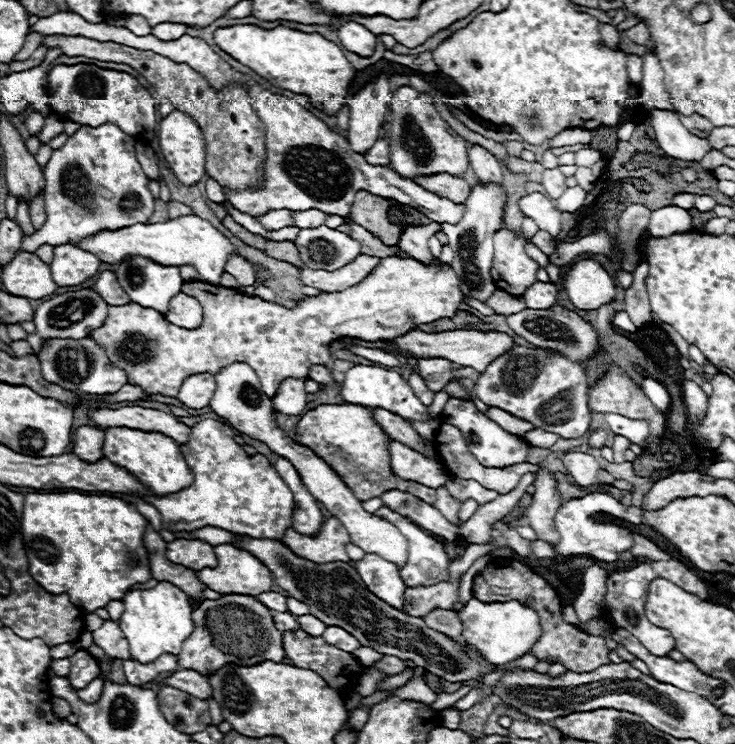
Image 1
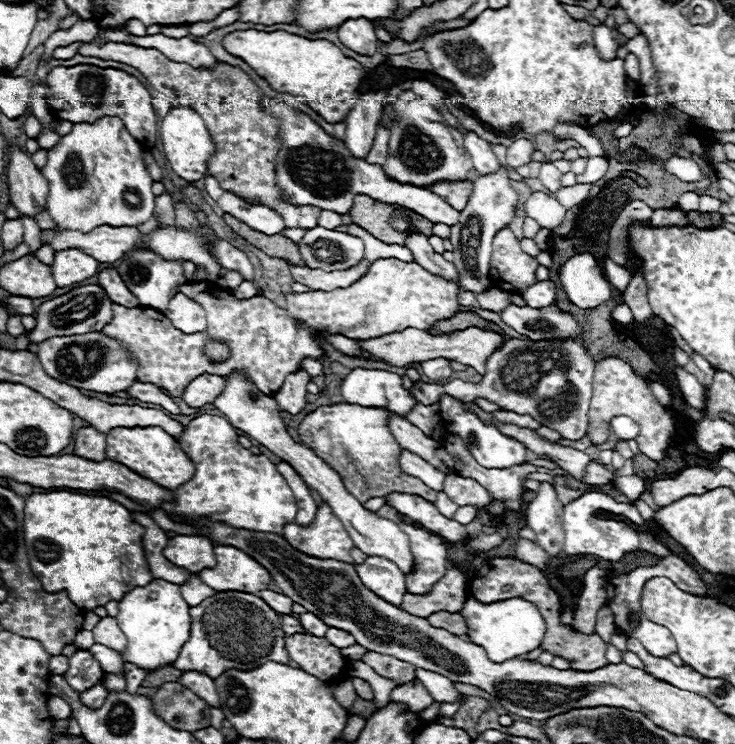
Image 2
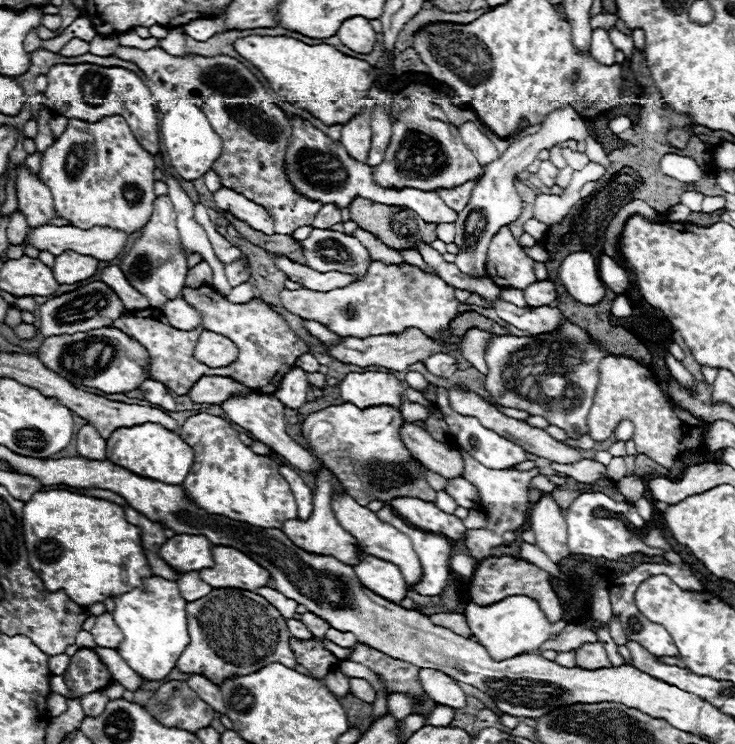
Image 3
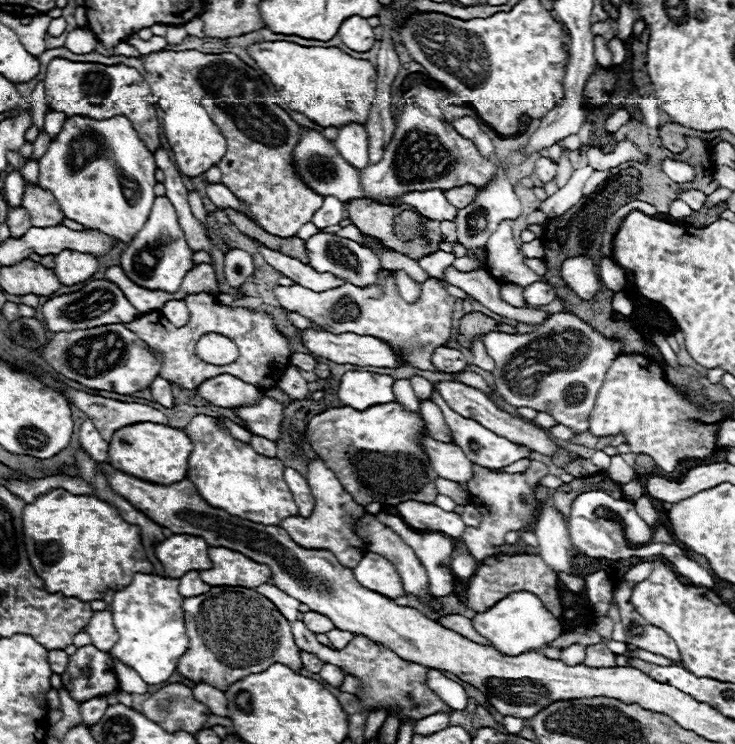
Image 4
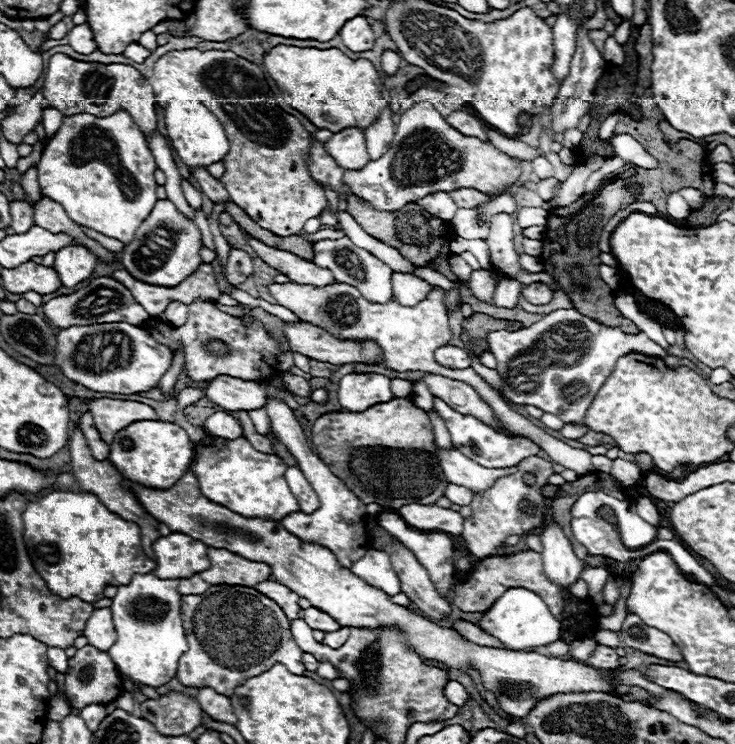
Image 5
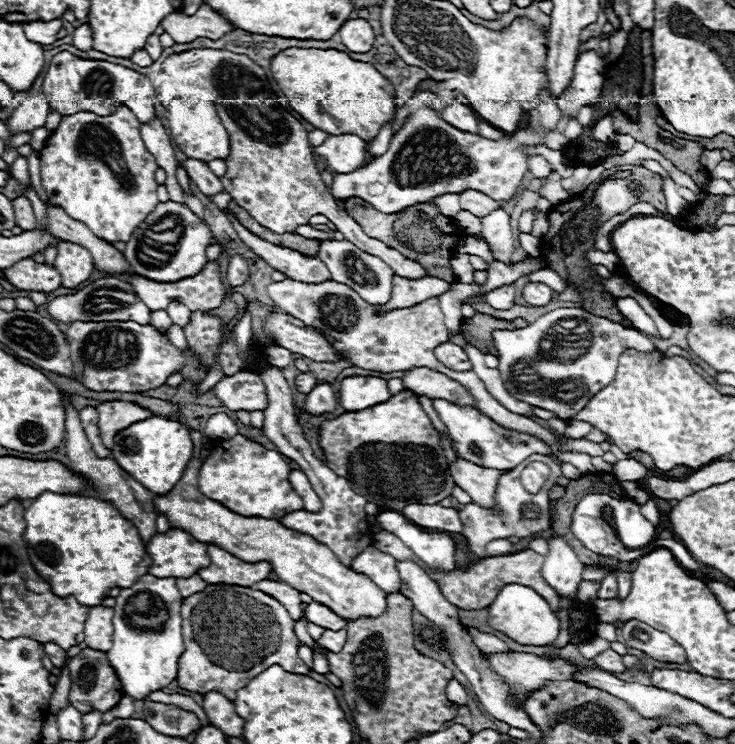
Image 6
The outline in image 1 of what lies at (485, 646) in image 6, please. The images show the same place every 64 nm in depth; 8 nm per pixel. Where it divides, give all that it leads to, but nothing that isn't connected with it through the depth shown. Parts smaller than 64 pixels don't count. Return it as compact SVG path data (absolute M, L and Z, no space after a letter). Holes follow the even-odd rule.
M434 608L432 612L428 612L426 616L422 616L424 624L428 624L428 628L442 632L454 640L460 640L460 632L462 632L462 624L458 620L458 614L452 610L444 610L444 608Z

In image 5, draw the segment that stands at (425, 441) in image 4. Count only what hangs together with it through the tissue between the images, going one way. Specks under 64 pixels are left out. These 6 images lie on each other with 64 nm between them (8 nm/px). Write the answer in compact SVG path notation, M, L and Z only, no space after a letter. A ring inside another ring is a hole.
M436 448L436 458L438 458L440 470L442 470L442 474L446 476L448 482L472 488L472 492L482 492L488 486L492 486L492 482L496 478L506 476L506 474L514 474L518 470L518 466L512 466L512 468L482 468L480 464L472 462L462 452L458 452L456 448L450 448L450 450Z

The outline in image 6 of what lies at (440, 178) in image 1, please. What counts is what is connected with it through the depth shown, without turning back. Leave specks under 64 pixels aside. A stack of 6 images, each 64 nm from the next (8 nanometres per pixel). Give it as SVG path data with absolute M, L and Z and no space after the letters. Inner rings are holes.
M464 190L458 194L460 198L460 206L464 210L470 210L470 212L476 212L476 216L486 216L490 214L492 210L500 208L500 204L496 200L492 200L490 196L482 194L482 192L476 192L476 190Z

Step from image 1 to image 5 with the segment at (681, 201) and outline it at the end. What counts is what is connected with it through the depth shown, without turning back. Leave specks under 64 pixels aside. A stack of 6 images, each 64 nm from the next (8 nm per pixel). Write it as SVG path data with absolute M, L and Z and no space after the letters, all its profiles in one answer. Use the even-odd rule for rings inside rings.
M682 188L678 194L690 204L692 210L700 210L704 206L704 202L706 202L704 194L700 190L696 190L696 188Z

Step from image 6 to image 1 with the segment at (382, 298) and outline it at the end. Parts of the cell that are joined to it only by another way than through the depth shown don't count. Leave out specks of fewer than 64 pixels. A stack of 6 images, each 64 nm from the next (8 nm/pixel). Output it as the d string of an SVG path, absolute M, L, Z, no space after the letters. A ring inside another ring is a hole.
M328 226L302 228L294 240L306 268L342 268L360 256L360 244Z

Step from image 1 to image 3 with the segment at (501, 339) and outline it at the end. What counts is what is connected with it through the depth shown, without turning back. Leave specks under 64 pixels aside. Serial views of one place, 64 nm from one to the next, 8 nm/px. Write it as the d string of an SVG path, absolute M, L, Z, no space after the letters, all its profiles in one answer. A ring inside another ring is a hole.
M408 328L402 334L386 334L386 336L370 336L370 338L344 338L340 346L328 346L330 354L340 362L358 364L358 366L384 366L390 370L406 370L414 362L424 362L428 356L438 352L448 352L444 342L436 342L424 336L418 328ZM470 328L464 336L462 336L462 342L458 344L458 350L460 350L460 356L470 362L478 372L486 374L488 372L488 366L486 366L486 360L484 360L484 354L486 354L486 348L488 348L488 342L492 340L494 334L490 332L484 332L484 330L478 330L478 328Z

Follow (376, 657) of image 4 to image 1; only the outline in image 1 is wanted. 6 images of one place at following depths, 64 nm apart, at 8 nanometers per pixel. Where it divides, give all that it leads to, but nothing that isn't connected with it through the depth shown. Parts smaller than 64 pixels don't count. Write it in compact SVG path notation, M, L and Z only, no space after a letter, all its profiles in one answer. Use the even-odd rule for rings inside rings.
M270 610L270 614L272 614L272 620L274 620L274 626L276 626L280 632L292 630L292 628L300 628L298 622L296 622L296 618L294 618L294 614L290 614L290 612ZM384 656L378 664L374 664L376 668L380 668L380 670L384 670L386 674L398 674L398 672L402 672L404 668L406 668L406 664L400 660L400 658L396 658L396 656Z

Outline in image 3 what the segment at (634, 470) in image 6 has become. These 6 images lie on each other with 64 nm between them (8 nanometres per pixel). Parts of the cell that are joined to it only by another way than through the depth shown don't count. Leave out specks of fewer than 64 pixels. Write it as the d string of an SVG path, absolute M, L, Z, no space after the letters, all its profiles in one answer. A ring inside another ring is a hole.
M612 458L612 464L608 466L608 474L610 474L612 480L620 480L622 476L626 476L624 458Z

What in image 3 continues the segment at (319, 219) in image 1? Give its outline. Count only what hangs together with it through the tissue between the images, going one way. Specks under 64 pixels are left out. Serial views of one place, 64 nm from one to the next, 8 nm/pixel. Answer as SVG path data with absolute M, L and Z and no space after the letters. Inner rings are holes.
M118 46L110 56L134 62L146 78L160 84L170 84L180 98L194 102L208 118L212 130L222 140L222 154L212 164L224 188L240 192L248 200L268 208L276 220L276 234L292 234L300 226L312 226L320 204L294 192L284 174L284 154L290 144L290 124L286 114L270 100L260 80L230 56L214 58L174 58L162 48L138 50Z

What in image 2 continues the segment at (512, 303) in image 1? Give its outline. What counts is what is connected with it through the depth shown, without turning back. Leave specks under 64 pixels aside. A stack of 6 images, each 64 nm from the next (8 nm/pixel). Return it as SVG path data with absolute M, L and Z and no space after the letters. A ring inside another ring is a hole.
M492 288L486 294L476 294L476 298L482 308L492 310L492 312L502 312L504 308L508 308L512 304L510 294L506 294L504 290L498 290L498 288Z

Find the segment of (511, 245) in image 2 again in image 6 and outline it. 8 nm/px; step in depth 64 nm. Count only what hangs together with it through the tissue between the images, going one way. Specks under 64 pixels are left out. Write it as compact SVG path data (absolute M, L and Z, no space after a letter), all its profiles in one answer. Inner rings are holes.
M494 210L482 218L482 224L484 224L484 240L488 242L488 246L494 254L494 260L510 266L512 264L510 256L514 252L510 216L504 210ZM546 268L546 274L530 274L528 278L530 282L542 282L546 286L550 286L554 292L564 292L568 284L564 284L564 280L550 268Z

